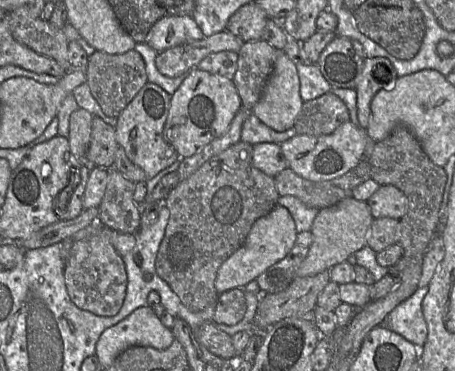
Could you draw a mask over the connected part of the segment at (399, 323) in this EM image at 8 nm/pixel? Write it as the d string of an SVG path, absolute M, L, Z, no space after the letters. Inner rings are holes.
M428 287L418 288L409 298L396 306L379 325L404 337L417 348L422 348L428 329L422 312L422 301Z

